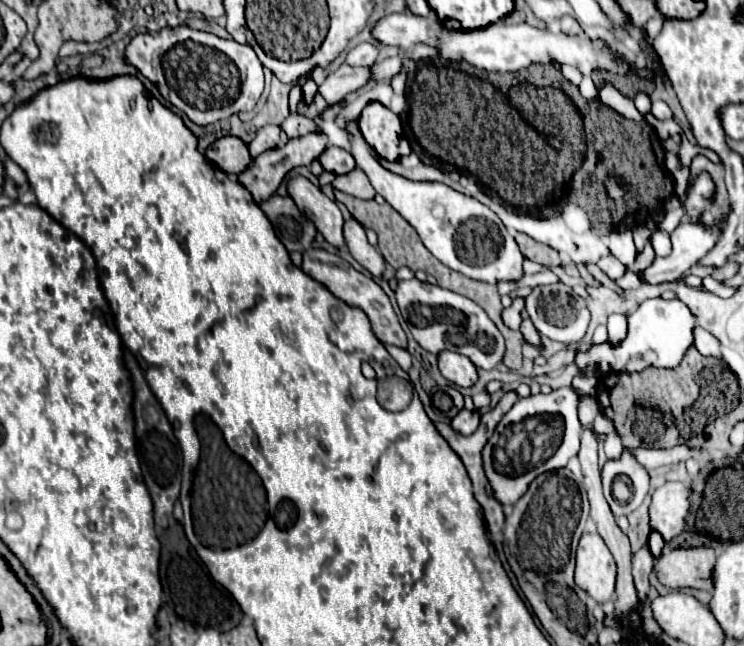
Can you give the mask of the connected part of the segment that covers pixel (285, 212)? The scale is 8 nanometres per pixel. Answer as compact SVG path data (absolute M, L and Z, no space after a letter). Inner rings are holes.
M273 195L259 203L287 251L307 251L315 239L315 225L297 209L291 197Z

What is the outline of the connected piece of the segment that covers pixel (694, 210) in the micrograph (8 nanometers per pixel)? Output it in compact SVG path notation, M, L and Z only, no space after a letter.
M701 171L699 177L691 183L683 201L691 223L701 223L701 215L713 203L713 195L715 195L715 181L707 171Z

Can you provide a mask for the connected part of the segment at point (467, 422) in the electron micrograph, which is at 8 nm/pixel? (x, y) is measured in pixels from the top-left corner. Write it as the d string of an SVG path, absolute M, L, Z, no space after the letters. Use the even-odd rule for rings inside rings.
M463 409L461 413L457 413L457 417L451 419L451 427L461 435L469 435L479 427L479 413Z

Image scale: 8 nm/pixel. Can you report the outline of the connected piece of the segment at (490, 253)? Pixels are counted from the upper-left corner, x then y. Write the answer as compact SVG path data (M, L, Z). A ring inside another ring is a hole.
M349 125L349 129L343 129L351 147L351 155L355 157L357 165L363 169L363 173L369 177L375 191L403 217L415 227L419 233L423 245L447 267L453 271L463 273L465 277L473 279L473 273L477 279L491 281L491 275L497 275L499 281L519 281L523 277L523 255L515 243L515 239L507 233L505 225L493 213L487 205L479 203L473 197L467 197L443 183L417 183L409 181L401 175L389 173L379 159L371 153L369 145L357 137L357 125ZM473 257L495 257L495 261L475 267L473 269Z

